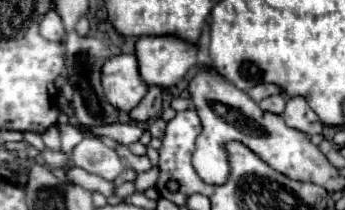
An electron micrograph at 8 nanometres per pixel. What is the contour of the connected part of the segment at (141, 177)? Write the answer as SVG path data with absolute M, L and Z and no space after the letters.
M151 167L149 171L145 171L145 173L137 173L137 177L135 177L135 189L139 191L139 193L143 193L145 189L149 189L149 187L155 187L155 183L157 183L157 177L159 177L159 167Z

